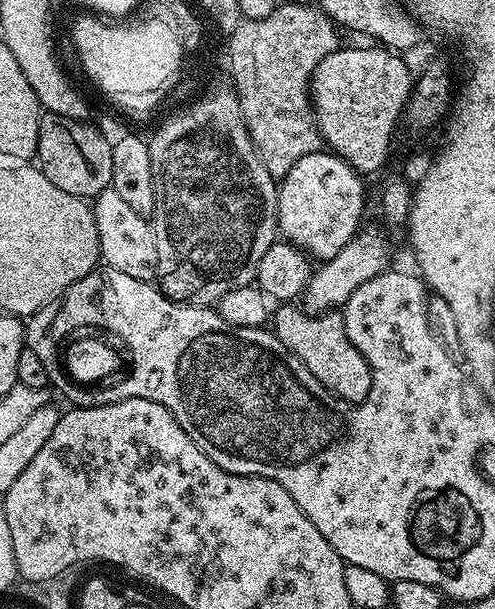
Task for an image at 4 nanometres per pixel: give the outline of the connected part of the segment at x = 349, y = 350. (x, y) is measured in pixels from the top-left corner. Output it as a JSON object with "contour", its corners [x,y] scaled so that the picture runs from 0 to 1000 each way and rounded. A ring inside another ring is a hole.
{"contour":[[[568,501],[549,512],[547,544],[560,558],[580,571],[655,635],[675,645],[721,642],[721,655],[743,652],[752,632],[754,603],[745,599],[695,540],[695,521],[687,509],[657,511],[648,517],[626,517],[600,501]]]}

